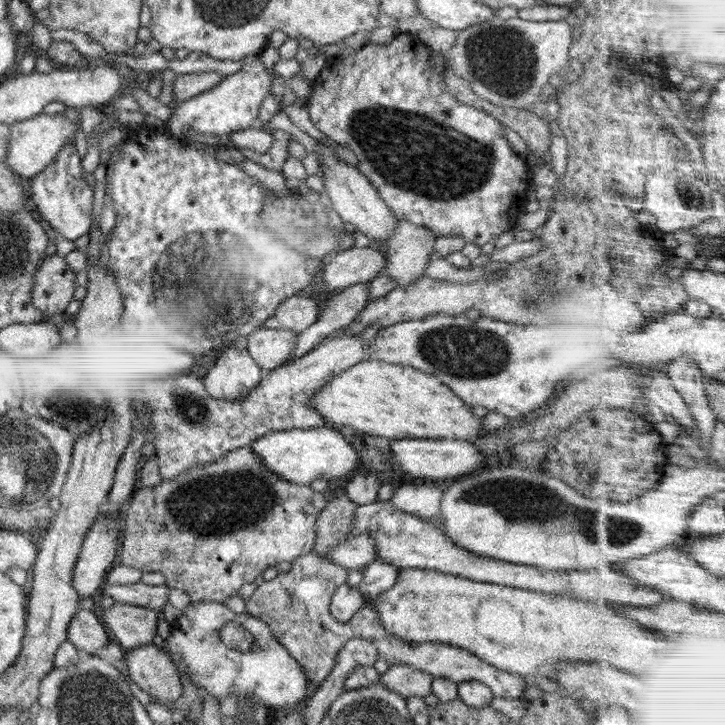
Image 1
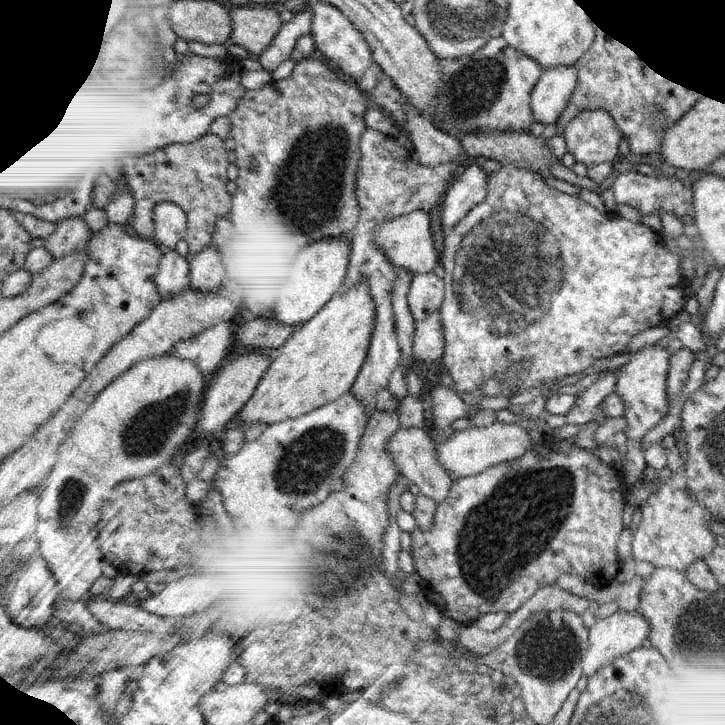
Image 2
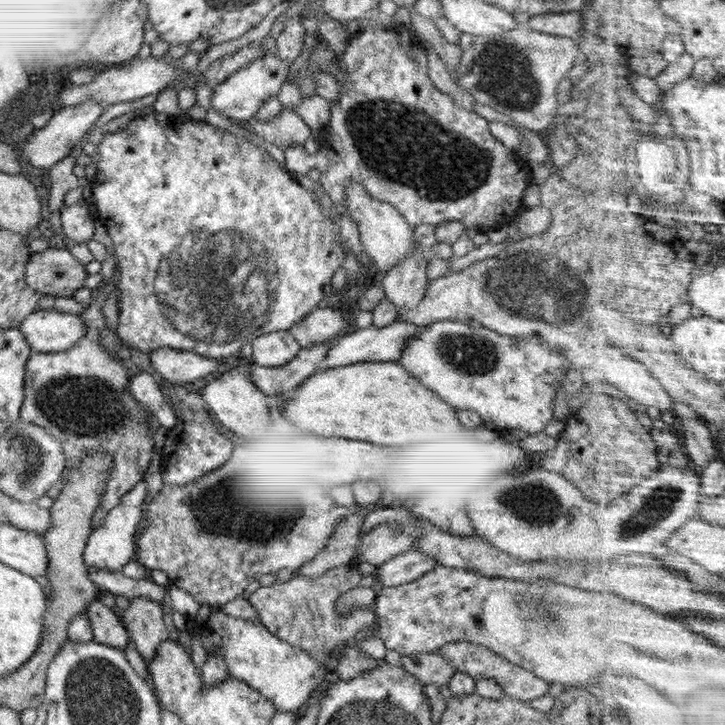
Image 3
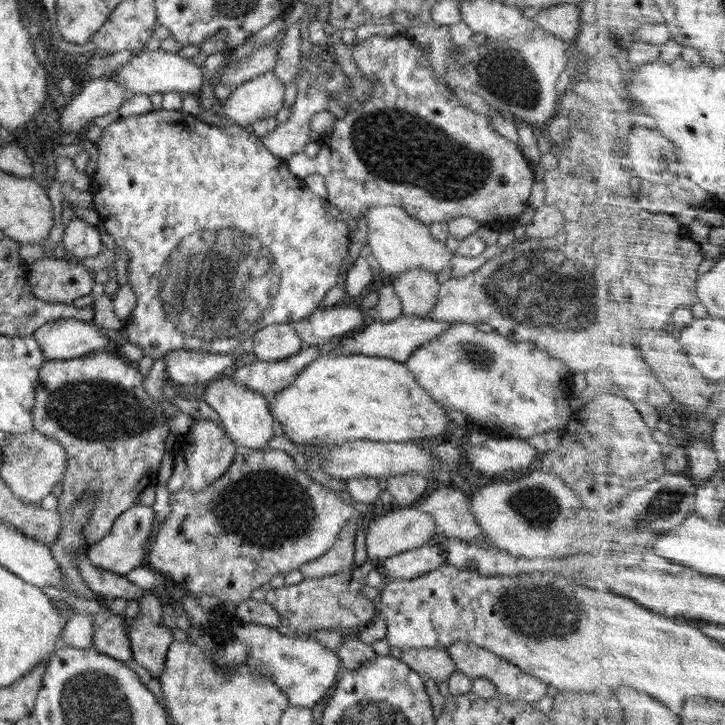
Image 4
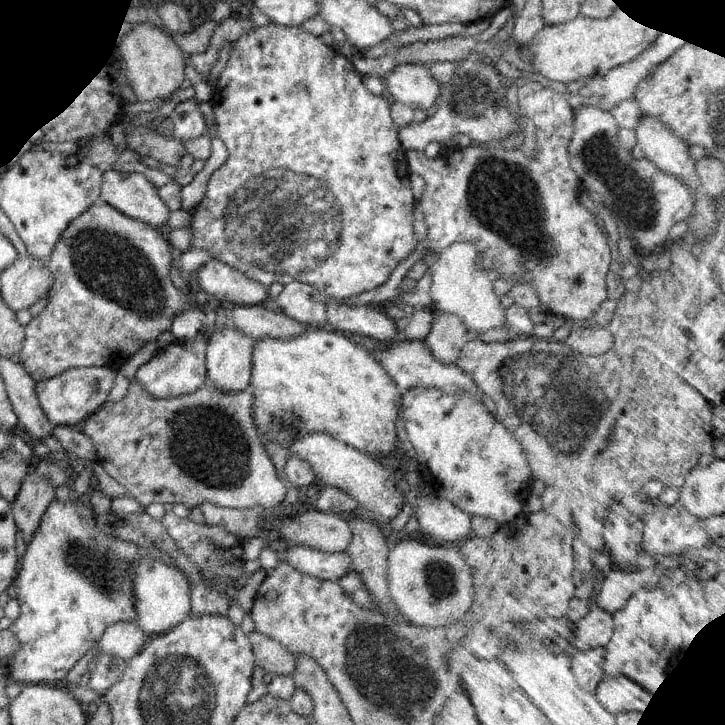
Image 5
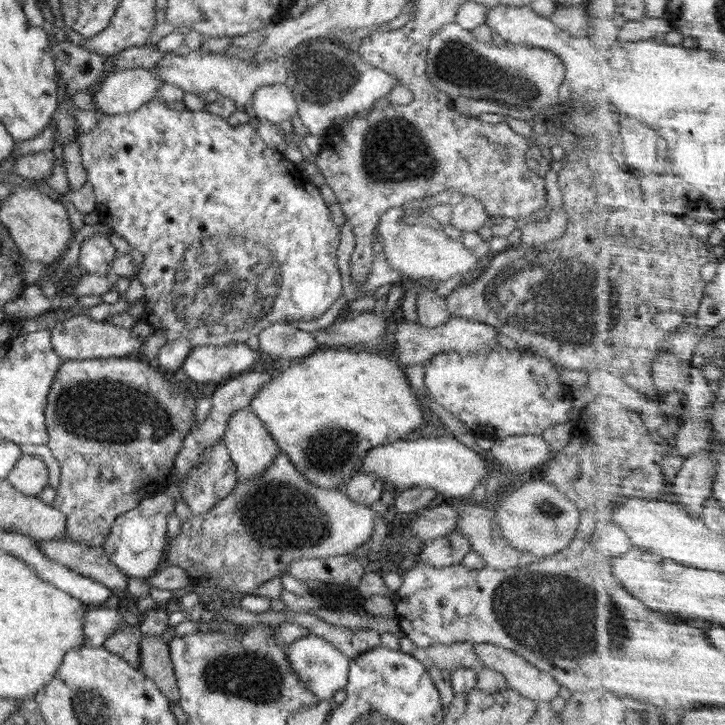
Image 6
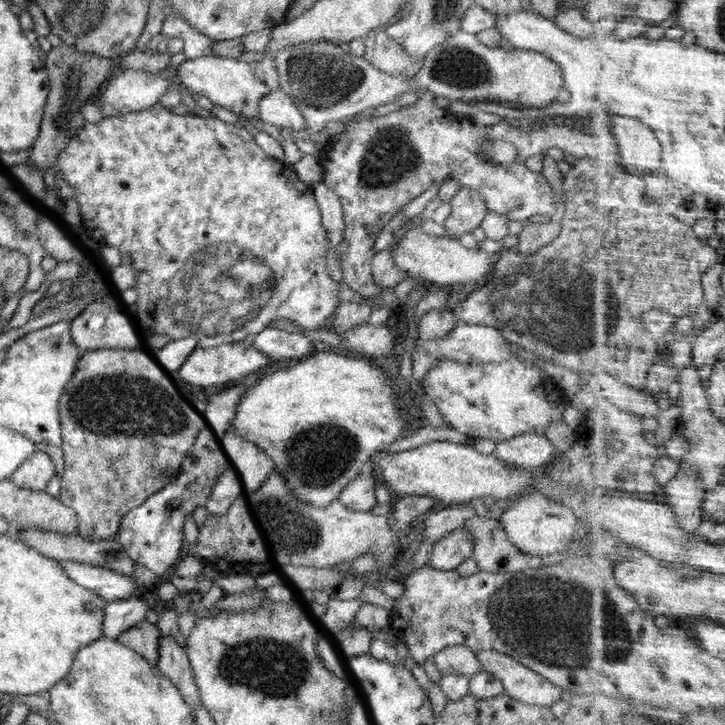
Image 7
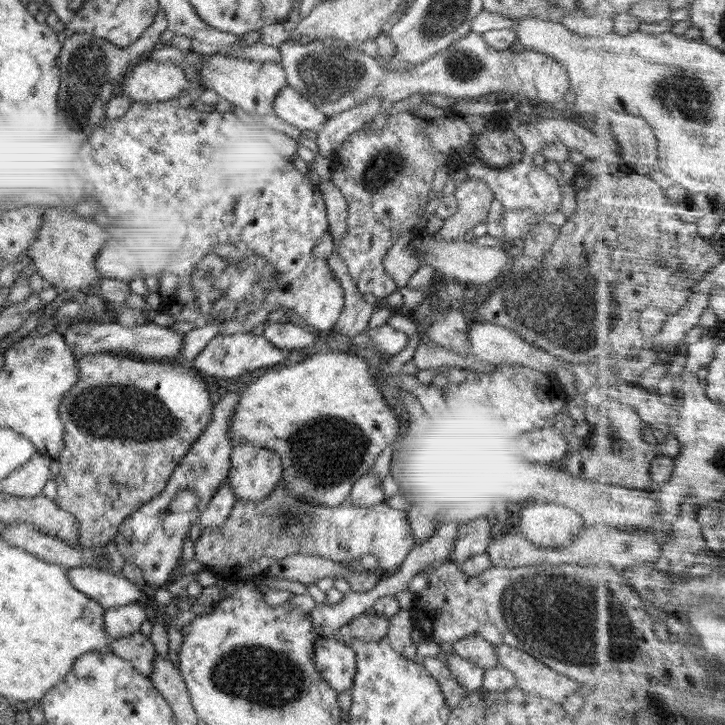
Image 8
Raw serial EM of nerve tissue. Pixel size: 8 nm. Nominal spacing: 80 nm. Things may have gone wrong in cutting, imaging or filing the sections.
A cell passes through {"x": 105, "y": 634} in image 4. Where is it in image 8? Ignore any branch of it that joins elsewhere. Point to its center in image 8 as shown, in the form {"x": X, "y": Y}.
{"x": 136, "y": 648}

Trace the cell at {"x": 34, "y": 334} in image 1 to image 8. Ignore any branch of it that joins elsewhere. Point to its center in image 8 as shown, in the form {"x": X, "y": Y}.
{"x": 119, "y": 337}

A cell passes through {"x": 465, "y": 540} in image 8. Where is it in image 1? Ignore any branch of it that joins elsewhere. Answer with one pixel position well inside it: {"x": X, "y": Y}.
{"x": 379, "y": 577}

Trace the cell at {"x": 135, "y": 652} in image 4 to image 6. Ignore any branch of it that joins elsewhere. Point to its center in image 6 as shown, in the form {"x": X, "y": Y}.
{"x": 156, "y": 665}

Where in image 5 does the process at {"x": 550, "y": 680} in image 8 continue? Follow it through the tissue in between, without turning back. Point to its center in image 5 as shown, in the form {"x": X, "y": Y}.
{"x": 330, "y": 714}

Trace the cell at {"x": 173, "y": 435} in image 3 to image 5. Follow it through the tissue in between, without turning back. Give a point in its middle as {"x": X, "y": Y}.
{"x": 180, "y": 371}

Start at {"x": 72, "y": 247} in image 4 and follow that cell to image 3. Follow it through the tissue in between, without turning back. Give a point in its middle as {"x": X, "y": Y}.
{"x": 78, "y": 226}

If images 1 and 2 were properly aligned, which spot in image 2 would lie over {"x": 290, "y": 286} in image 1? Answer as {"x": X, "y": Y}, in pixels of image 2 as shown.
{"x": 461, "y": 342}

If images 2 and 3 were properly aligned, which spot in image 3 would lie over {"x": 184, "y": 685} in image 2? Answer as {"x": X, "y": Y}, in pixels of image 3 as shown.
{"x": 720, "y": 341}

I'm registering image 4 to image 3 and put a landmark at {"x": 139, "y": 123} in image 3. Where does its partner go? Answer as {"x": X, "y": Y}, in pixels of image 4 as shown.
{"x": 142, "y": 121}

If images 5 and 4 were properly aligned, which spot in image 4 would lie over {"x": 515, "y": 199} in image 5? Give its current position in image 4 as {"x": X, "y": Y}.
{"x": 408, "y": 143}

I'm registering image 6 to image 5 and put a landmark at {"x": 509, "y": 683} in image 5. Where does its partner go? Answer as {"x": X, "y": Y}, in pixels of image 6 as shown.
{"x": 654, "y": 560}

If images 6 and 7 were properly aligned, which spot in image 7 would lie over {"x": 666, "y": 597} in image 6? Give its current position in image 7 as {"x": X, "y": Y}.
{"x": 662, "y": 600}

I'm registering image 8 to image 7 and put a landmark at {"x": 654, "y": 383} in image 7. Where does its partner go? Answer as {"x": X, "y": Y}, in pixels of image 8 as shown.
{"x": 656, "y": 382}

